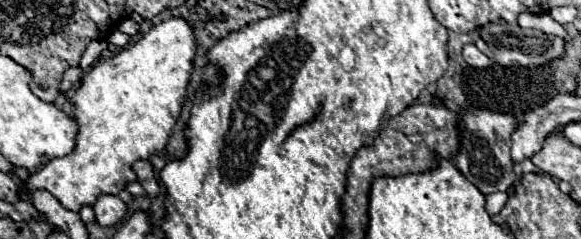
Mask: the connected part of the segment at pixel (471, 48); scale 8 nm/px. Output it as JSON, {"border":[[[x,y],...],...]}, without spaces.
{"border":[[[465,44],[465,46],[463,46],[463,60],[465,60],[469,66],[473,66],[473,68],[487,68],[487,66],[493,64],[483,52],[477,50],[475,44]]]}

